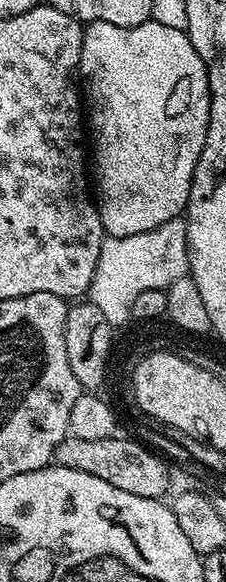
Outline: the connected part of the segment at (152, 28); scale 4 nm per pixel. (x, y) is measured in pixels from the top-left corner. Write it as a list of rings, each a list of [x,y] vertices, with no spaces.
[[[152,18],[139,26],[131,26],[130,28],[111,26],[111,22],[86,23],[83,28],[79,76],[80,79],[85,79],[83,92],[87,97],[87,132],[91,137],[91,172],[95,177],[95,196],[99,201],[101,224],[106,233],[111,236],[143,234],[147,230],[155,230],[155,226],[163,226],[163,222],[171,222],[171,218],[181,216],[189,204],[195,166],[199,162],[199,154],[203,154],[207,126],[209,125],[207,70],[203,58],[199,58],[199,54],[195,54],[195,46],[191,46],[189,33],[174,27],[160,25]]]

